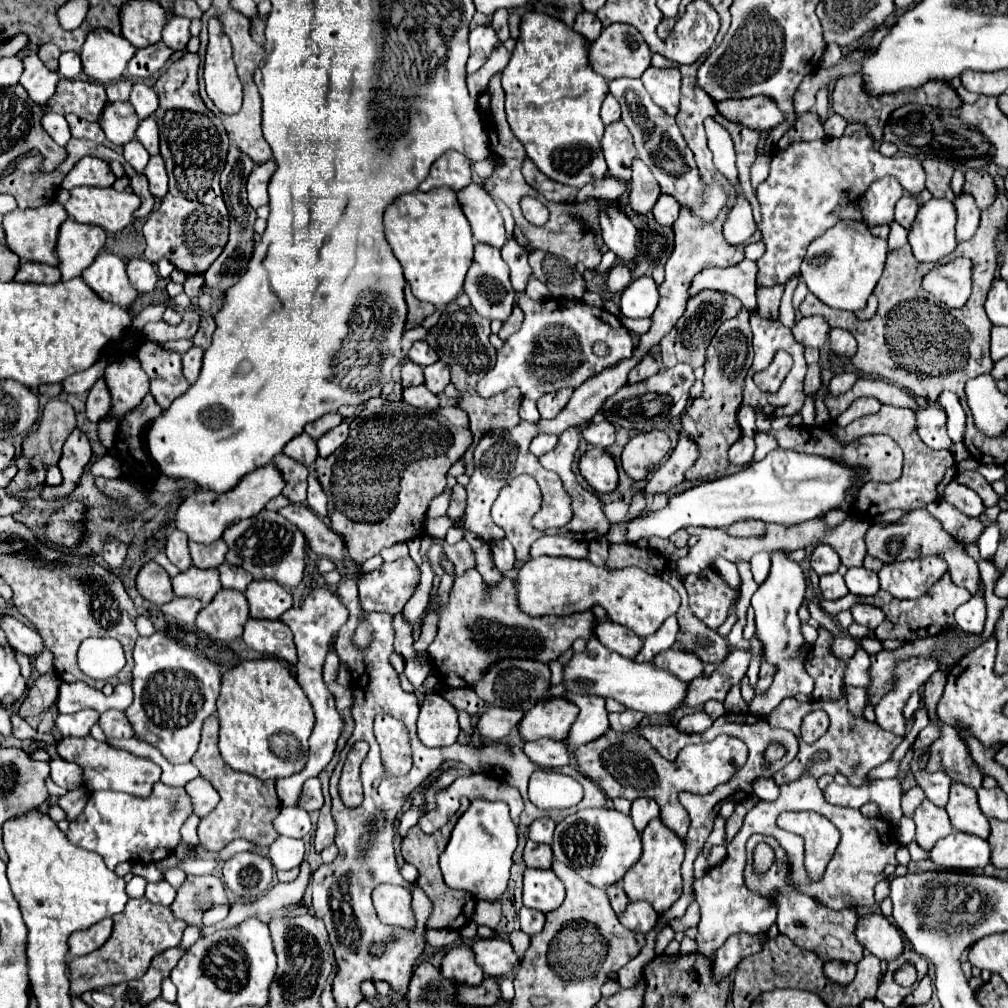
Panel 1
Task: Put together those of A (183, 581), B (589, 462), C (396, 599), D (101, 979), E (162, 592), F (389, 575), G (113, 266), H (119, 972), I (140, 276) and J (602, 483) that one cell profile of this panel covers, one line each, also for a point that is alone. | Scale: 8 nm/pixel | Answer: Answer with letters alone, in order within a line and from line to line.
A
B J
C F
D H
E
G
I

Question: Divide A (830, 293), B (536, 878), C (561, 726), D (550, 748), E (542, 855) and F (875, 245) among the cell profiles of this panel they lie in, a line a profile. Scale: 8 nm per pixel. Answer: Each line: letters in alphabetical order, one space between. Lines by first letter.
A F
B
C
D
E

